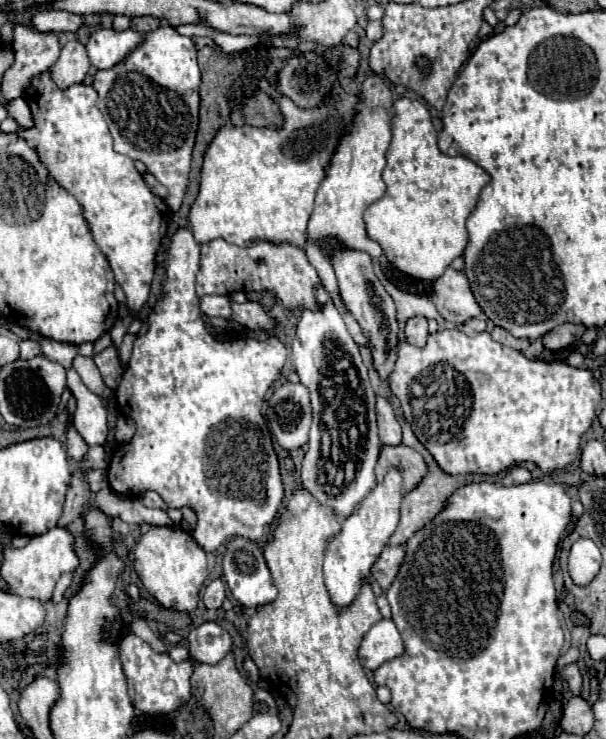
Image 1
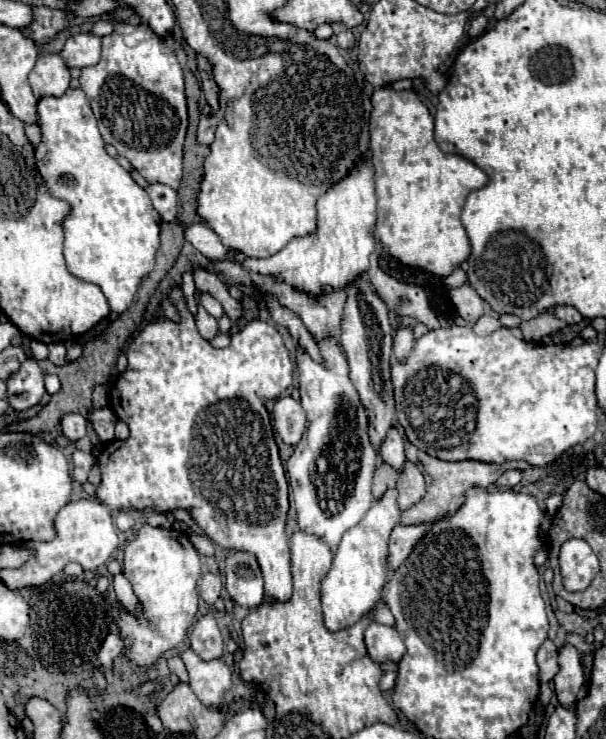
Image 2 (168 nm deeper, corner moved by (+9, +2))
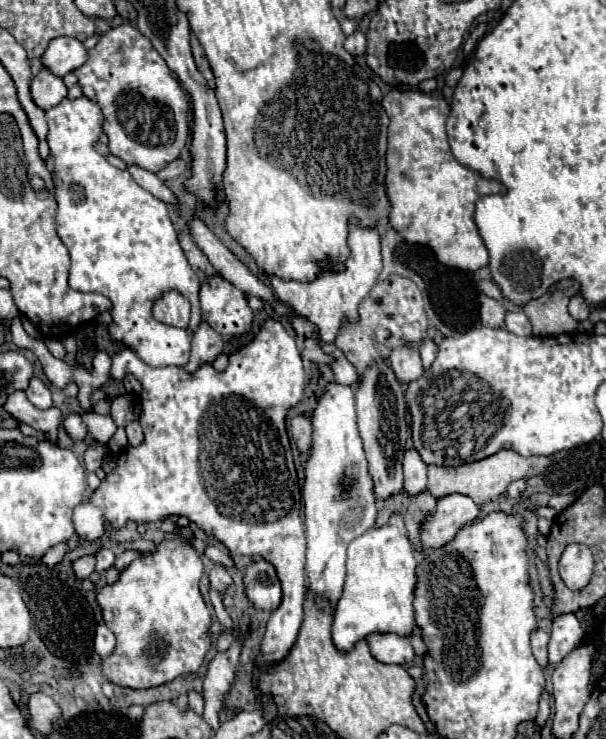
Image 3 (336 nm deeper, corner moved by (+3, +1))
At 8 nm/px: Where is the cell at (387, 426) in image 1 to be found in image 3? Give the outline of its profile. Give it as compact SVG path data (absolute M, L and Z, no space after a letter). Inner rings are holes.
M414 448L404 450L402 468L404 468L404 490L408 494L424 492L426 490L426 464Z

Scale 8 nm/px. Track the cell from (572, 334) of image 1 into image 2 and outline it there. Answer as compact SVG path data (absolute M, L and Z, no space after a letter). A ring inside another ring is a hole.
M570 305L556 307L556 309L554 309L554 313L558 315L558 319L566 319L566 323L576 323L576 321L580 321L580 319L582 319L582 317L580 317L580 313L578 313L574 307L570 307Z

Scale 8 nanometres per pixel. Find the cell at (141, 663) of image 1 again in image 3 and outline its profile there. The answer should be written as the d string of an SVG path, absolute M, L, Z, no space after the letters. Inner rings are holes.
M100 624L100 626L96 628L94 648L96 648L96 652L98 652L102 658L106 658L106 656L110 656L110 654L114 652L114 648L116 648L116 638L114 638L114 634L112 634L112 630L110 630L108 626Z

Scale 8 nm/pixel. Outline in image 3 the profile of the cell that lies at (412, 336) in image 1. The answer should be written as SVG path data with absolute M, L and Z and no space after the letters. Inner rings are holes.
M404 344L400 348L394 348L388 360L390 360L390 366L396 372L396 378L400 382L418 380L424 374L420 354L412 344Z

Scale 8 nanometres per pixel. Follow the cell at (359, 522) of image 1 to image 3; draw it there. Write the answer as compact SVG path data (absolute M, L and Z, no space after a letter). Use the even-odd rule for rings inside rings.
M400 514L392 516L388 524L382 528L372 528L352 540L348 546L348 562L346 562L346 582L344 592L338 600L338 614L334 614L332 624L332 640L338 650L350 650L360 638L366 638L372 632L396 632L402 636L408 636L414 630L414 610L412 610L412 592L416 584L416 560L412 544L406 536L404 518Z

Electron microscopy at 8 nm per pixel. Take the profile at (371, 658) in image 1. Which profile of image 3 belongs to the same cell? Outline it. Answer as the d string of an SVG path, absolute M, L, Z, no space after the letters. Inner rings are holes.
M370 634L366 640L372 656L384 664L408 664L416 656L410 640L400 634Z

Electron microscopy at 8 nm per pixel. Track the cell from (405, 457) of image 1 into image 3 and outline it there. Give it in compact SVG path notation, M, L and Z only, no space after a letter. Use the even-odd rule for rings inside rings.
M396 492L396 496L388 496L388 500L380 504L376 526L384 526L394 512L402 514L406 520L410 542L414 544L416 552L420 552L420 540L418 540L420 520L434 508L436 508L436 498L430 492L420 492L420 496L408 496L406 492Z

